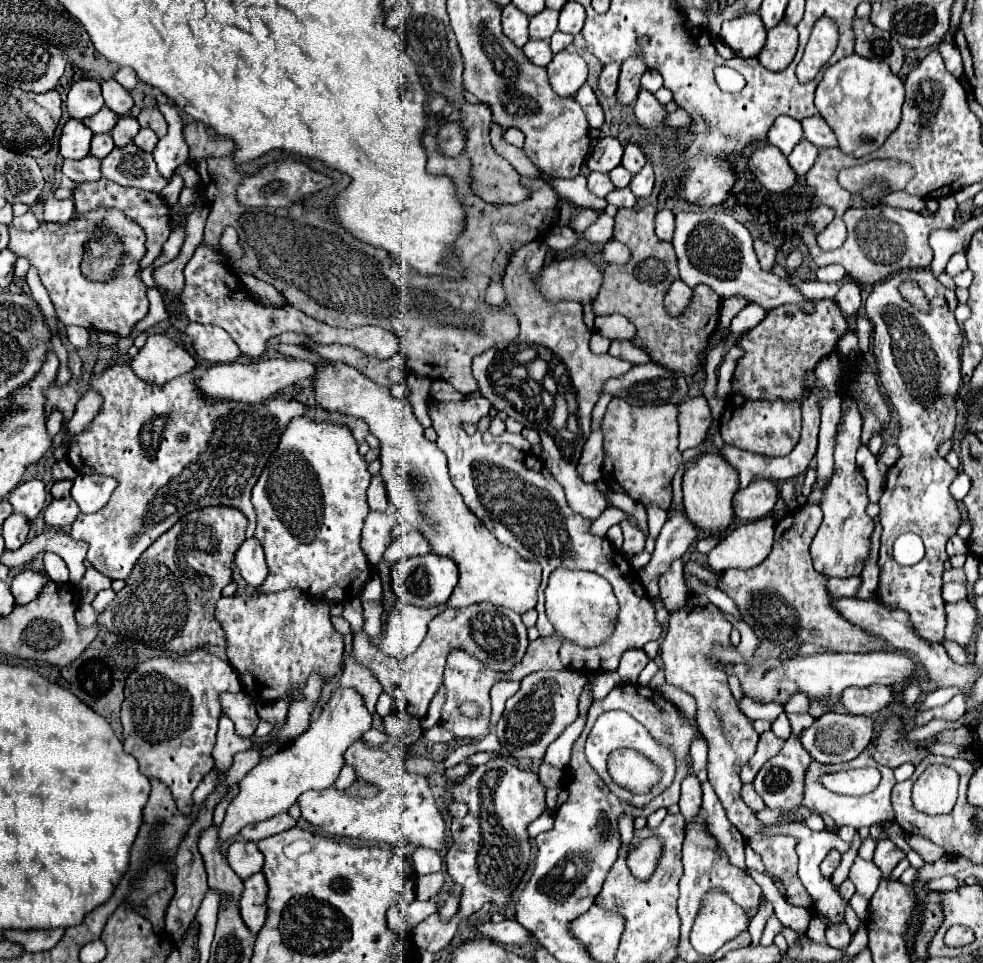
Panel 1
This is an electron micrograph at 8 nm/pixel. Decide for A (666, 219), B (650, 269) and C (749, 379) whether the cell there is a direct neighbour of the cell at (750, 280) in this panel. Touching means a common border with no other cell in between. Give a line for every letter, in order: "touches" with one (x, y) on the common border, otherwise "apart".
A: touches (674, 227)
B: touches (677, 259)
C: touches (796, 305)

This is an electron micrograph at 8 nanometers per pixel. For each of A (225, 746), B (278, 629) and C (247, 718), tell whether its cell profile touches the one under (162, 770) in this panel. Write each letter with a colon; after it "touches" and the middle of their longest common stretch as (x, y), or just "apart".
A: touches (216, 742)
B: touches (237, 673)
C: touches (219, 699)

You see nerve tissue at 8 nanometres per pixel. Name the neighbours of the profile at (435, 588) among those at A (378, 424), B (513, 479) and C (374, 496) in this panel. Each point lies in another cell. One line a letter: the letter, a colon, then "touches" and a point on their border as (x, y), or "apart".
A: touches (455, 585)
B: apart
C: apart

